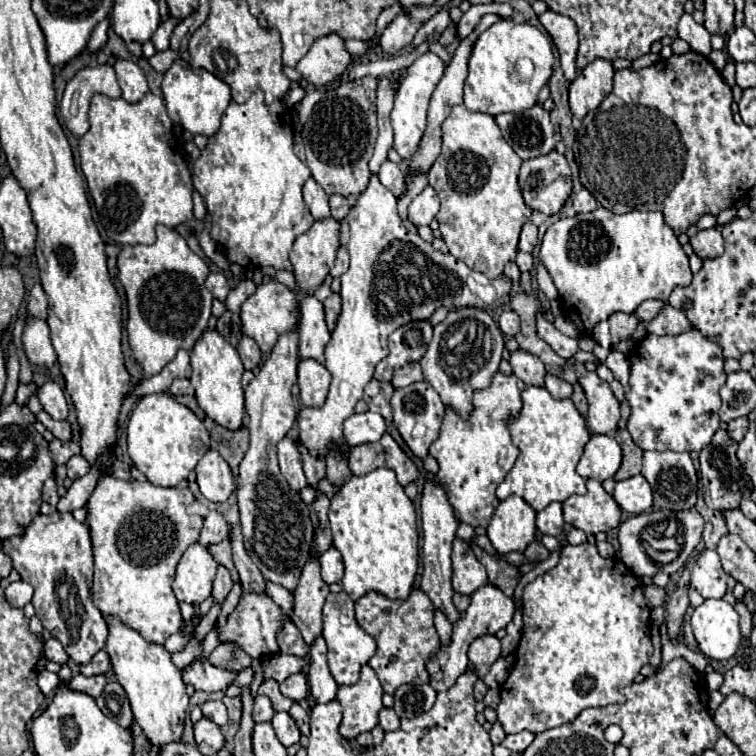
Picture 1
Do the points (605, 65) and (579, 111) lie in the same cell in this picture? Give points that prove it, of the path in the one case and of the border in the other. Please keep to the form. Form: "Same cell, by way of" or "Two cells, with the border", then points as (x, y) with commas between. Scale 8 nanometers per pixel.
Same cell, by way of (581, 101)

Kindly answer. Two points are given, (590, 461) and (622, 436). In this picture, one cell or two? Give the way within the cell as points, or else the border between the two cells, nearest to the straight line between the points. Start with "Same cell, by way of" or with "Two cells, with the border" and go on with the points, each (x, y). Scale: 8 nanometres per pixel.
Two cells, with the border (612, 435), (622, 450), (621, 467), (613, 478)

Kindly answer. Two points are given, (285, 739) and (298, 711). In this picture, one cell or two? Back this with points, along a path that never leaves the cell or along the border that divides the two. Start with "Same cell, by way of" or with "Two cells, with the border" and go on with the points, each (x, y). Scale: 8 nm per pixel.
Two cells, with the border (288, 711), (288, 713), (293, 717), (293, 720), (295, 720), (295, 722), (297, 723), (297, 726), (299, 727), (300, 733), (302, 735)

